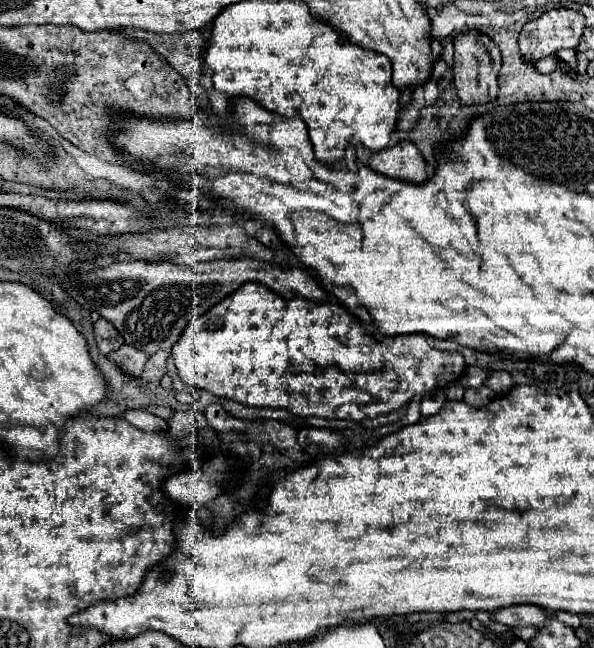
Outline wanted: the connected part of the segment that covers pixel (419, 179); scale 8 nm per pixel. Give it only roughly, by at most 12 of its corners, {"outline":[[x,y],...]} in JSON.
{"outline":[[412,141],[372,153],[380,175],[422,185],[426,161]]}

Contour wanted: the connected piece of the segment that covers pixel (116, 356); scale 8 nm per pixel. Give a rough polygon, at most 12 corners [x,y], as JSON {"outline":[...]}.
{"outline":[[122,345],[108,359],[128,375],[140,377],[148,355]]}

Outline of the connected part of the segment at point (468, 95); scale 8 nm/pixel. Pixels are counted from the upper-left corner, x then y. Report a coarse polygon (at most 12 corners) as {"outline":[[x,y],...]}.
{"outline":[[470,29],[452,39],[462,107],[498,97],[502,55]]}

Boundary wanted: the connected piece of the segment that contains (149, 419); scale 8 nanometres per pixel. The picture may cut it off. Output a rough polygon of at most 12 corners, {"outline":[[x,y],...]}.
{"outline":[[128,411],[124,419],[148,433],[166,431],[162,417],[148,411]]}

